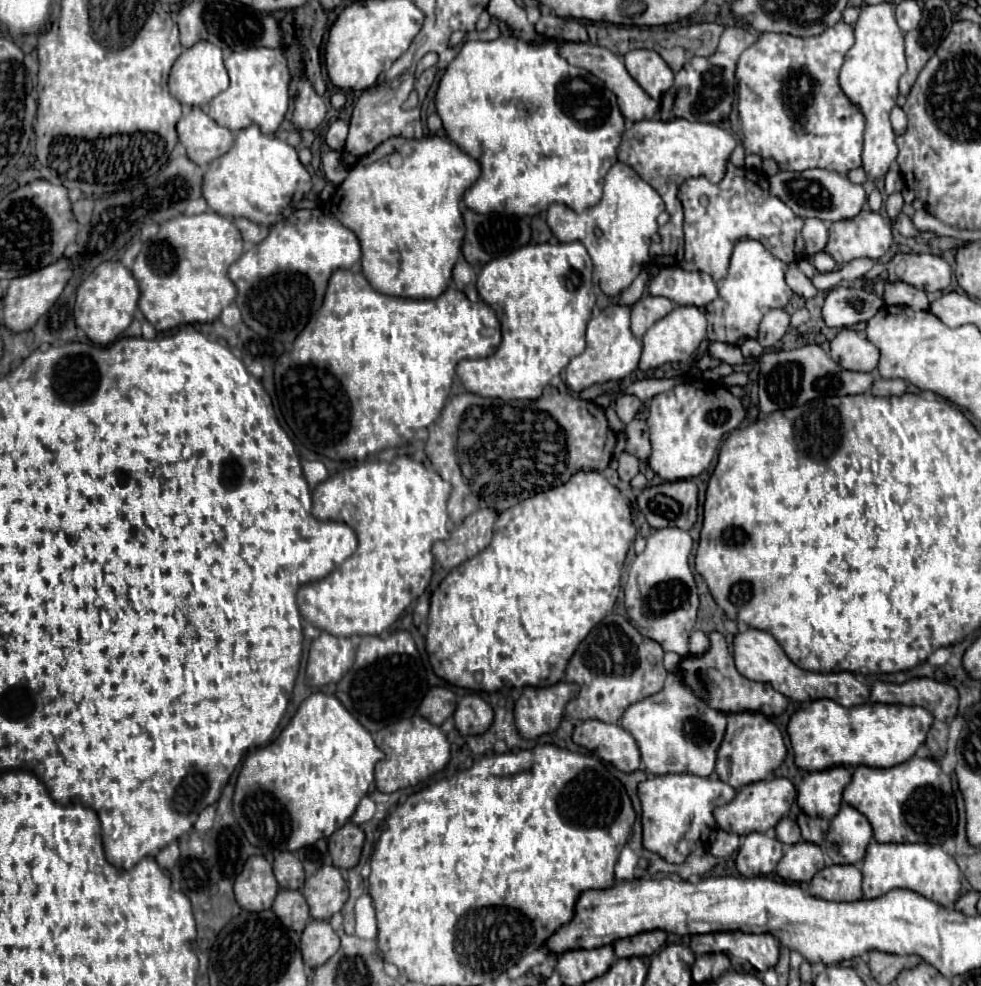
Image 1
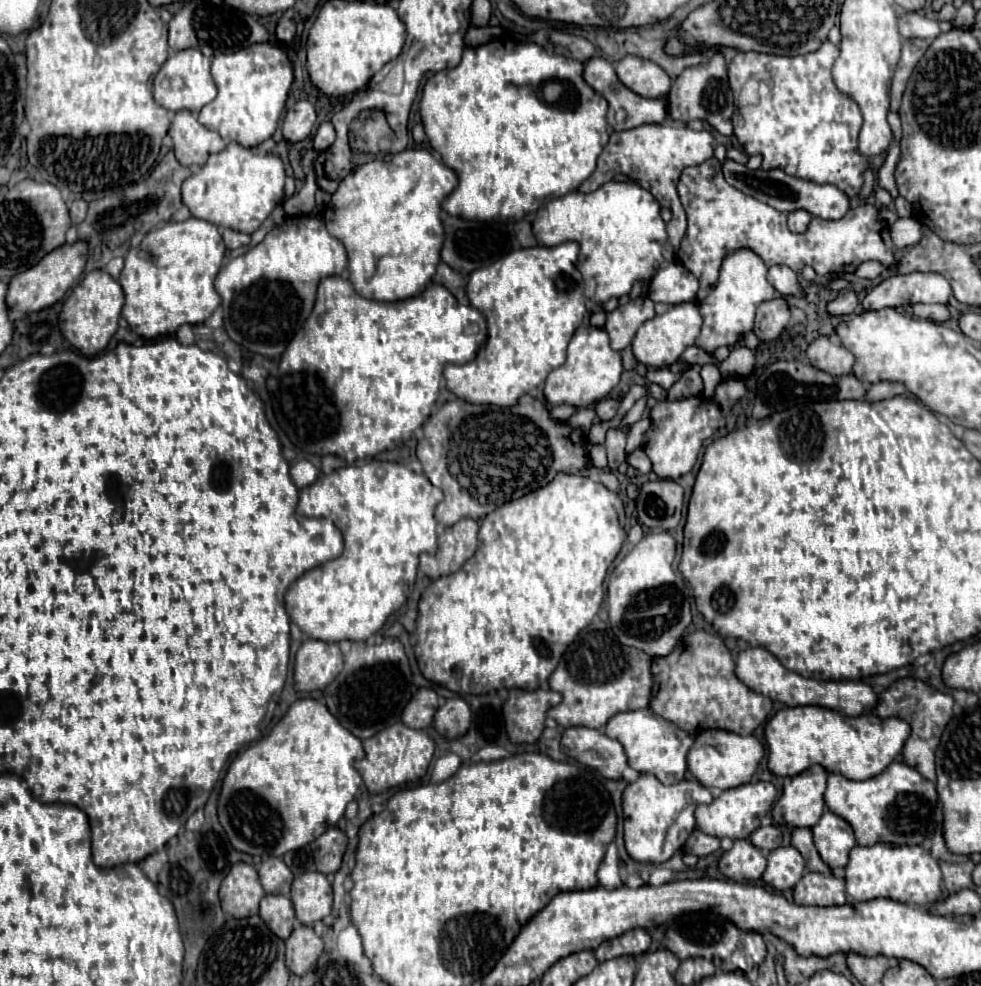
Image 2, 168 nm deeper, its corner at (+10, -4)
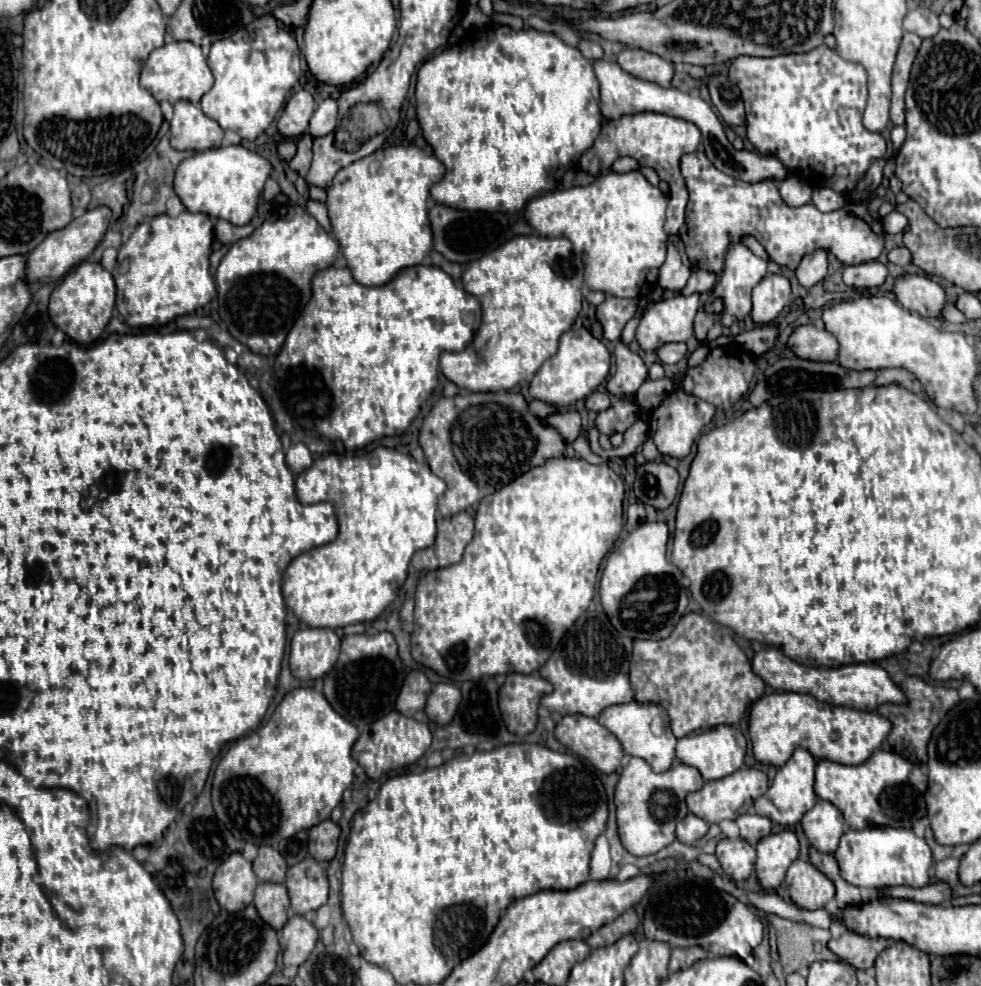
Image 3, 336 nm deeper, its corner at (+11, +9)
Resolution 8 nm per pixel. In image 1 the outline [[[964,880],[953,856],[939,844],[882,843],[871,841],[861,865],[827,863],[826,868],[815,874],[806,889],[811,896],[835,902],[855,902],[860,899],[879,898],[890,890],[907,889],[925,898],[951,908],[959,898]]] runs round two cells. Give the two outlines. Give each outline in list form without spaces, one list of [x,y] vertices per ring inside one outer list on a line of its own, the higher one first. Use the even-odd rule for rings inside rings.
[[[873,840],[867,846],[859,867],[863,875],[862,899],[879,898],[890,890],[907,889],[951,908],[964,890],[961,889],[964,880],[959,866],[939,844],[882,843]]]
[[[827,863],[806,889],[811,896],[835,902],[855,902],[863,897],[863,875],[858,865]]]

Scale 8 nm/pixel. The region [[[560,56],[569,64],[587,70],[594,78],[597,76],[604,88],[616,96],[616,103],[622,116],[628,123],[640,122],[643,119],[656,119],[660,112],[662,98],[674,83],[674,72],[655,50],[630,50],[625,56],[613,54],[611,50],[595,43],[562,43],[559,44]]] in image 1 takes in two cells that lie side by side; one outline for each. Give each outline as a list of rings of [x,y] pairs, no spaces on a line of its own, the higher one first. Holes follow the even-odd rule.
[[[562,43],[559,44],[560,56],[569,64],[587,70],[594,78],[597,76],[604,88],[608,88],[616,96],[616,103],[622,116],[628,123],[640,122],[643,119],[656,119],[660,112],[660,101],[654,100],[633,80],[624,65],[624,59],[613,54],[611,50],[595,43]]]
[[[630,50],[623,57],[628,75],[651,96],[660,101],[674,83],[674,72],[655,50]]]

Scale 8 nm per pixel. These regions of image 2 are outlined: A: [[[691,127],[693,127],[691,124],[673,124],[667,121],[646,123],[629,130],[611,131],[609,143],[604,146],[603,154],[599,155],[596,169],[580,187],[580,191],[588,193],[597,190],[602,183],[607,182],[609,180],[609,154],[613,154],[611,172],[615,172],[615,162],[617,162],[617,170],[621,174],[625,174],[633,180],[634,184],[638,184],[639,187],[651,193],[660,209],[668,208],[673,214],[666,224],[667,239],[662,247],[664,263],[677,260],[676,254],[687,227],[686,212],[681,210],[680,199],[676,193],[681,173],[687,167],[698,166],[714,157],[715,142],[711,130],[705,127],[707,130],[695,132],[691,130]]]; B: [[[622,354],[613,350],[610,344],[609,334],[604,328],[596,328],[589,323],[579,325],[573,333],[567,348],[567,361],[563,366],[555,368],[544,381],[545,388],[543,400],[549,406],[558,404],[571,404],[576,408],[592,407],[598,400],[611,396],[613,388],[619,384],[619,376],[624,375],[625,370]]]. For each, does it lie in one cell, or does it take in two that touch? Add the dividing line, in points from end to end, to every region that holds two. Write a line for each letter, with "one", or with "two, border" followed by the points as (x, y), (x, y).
A: one
B: one

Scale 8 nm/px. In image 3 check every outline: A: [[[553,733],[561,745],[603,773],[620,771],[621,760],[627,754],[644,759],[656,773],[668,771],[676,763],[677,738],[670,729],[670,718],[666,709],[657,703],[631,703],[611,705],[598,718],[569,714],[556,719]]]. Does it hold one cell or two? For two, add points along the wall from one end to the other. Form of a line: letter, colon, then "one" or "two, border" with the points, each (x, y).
A: two, border (597, 718), (621, 744), (624, 754)

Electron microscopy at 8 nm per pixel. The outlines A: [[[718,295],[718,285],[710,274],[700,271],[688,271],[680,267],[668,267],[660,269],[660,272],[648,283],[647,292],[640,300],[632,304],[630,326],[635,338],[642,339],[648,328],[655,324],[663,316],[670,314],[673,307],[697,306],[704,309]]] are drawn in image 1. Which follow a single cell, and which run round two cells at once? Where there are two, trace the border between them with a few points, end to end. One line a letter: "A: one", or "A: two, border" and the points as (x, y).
A: two, border (647, 291), (650, 295), (666, 297), (675, 305)

